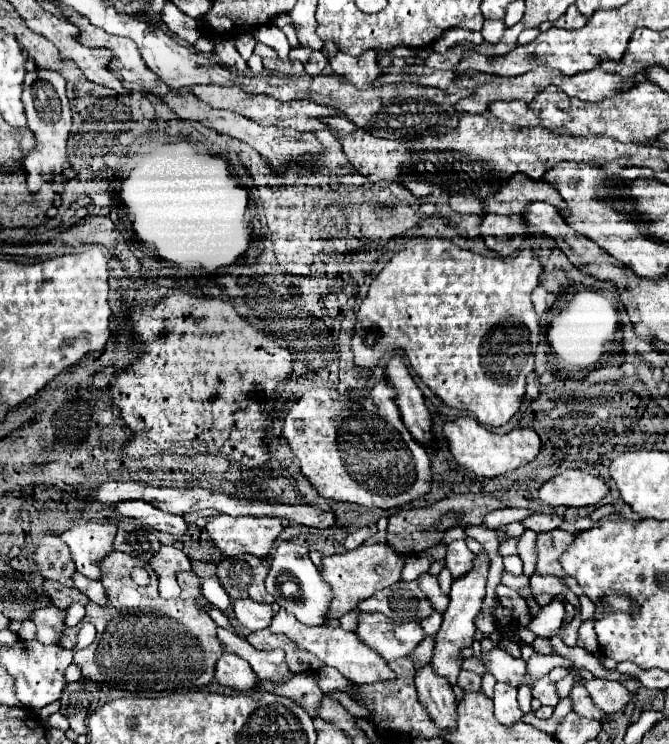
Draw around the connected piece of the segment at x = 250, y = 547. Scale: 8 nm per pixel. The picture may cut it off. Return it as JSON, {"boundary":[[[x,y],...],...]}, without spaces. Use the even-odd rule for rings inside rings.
{"boundary":[[[212,516],[206,532],[212,544],[226,556],[254,554],[266,558],[280,530],[288,526],[286,518],[254,518],[254,516]]]}

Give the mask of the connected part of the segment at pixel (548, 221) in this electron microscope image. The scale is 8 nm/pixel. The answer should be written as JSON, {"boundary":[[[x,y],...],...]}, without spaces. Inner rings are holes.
{"boundary":[[[532,202],[528,204],[524,212],[524,222],[534,234],[544,234],[556,238],[558,246],[562,250],[572,250],[572,242],[578,236],[570,230],[570,226],[564,222],[564,218],[558,214],[558,210],[544,202]]]}

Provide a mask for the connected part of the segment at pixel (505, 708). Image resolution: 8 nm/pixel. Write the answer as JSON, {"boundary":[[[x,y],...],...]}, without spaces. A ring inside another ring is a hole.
{"boundary":[[[496,682],[494,688],[494,716],[500,724],[514,724],[522,718],[522,710],[516,702],[516,688],[504,682]]]}

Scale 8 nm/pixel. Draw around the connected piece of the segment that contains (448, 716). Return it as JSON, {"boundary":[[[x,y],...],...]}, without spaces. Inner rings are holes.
{"boundary":[[[424,664],[420,668],[416,668],[416,690],[420,700],[424,702],[430,718],[434,718],[434,722],[438,722],[440,728],[450,728],[454,726],[454,690],[450,686],[450,682],[446,682],[446,678],[438,676],[434,672],[432,664]]]}

